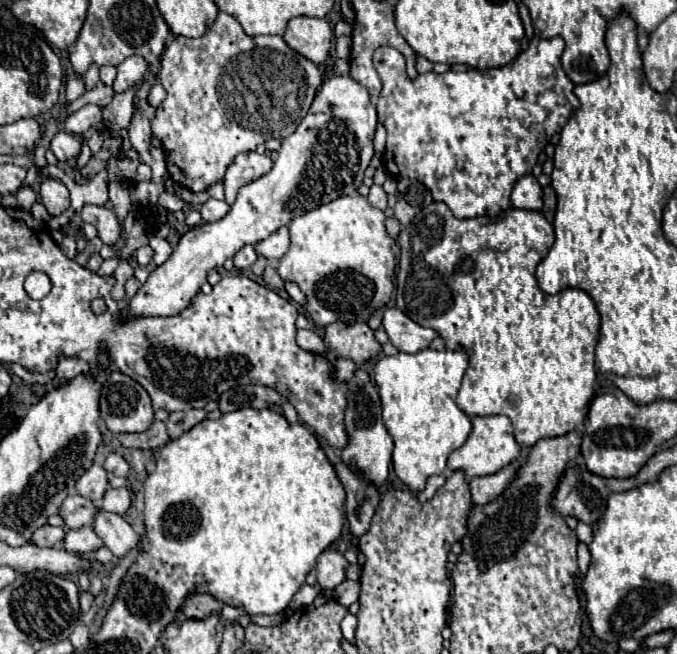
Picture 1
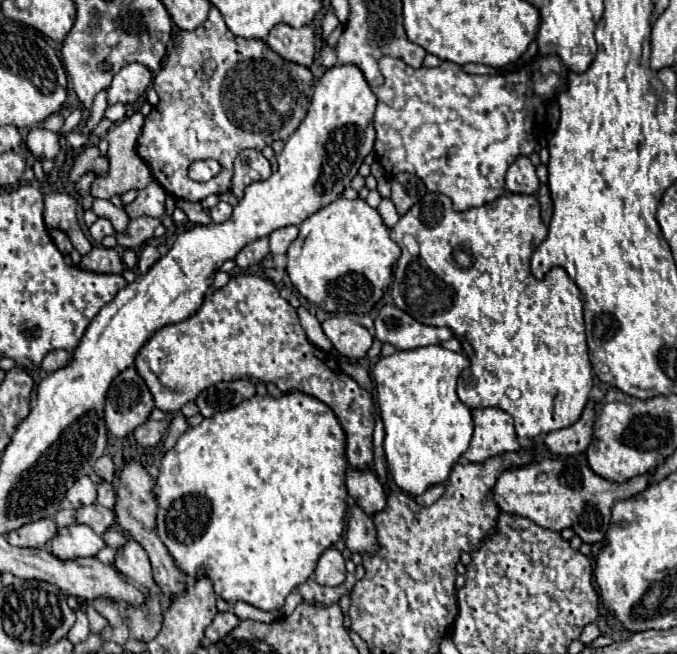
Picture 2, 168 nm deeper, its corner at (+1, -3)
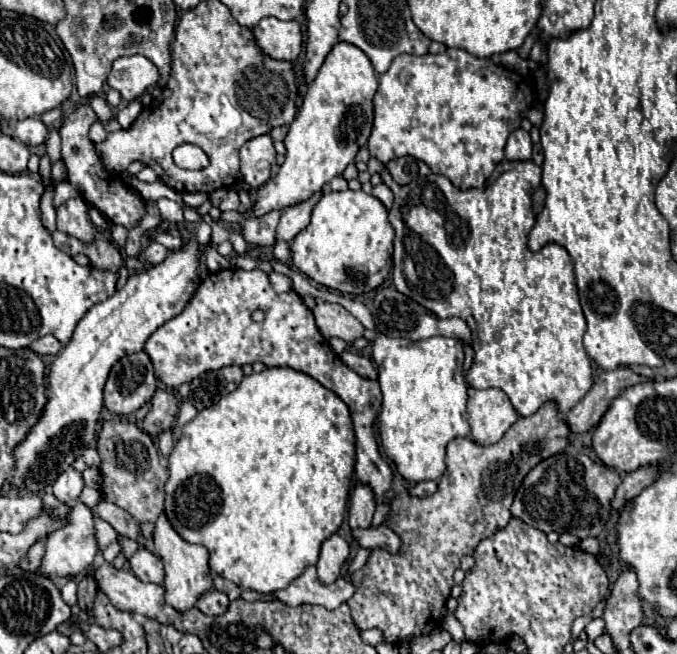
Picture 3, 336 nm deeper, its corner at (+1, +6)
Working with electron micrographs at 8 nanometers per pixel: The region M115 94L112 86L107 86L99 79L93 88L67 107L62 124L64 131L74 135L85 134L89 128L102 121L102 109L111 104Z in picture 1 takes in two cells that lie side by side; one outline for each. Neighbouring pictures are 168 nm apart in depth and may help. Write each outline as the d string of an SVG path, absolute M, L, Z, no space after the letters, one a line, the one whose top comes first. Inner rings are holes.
M97 81L97 84L89 90L85 92L78 100L72 102L69 107L67 107L67 113L73 113L87 104L94 104L102 109L107 108L111 101L113 100L113 96L115 96L116 92L113 91L112 86L107 86L104 82Z
M87 104L73 113L65 114L62 125L64 131L68 133L83 135L89 128L101 121L102 108L94 104Z

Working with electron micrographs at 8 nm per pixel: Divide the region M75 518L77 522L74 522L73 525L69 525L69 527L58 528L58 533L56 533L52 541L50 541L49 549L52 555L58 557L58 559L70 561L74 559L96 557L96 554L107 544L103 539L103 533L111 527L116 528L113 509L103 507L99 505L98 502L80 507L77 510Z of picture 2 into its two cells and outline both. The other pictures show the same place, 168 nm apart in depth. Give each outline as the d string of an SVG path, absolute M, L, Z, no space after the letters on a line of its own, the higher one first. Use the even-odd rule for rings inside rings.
M98 502L85 507L80 507L77 510L75 518L77 519L77 523L87 525L100 536L103 536L103 533L111 527L116 528L113 509L103 507L102 505L99 505Z
M74 522L69 527L58 528L58 533L50 541L49 549L54 557L70 561L96 557L106 544L103 536L97 535L92 528Z

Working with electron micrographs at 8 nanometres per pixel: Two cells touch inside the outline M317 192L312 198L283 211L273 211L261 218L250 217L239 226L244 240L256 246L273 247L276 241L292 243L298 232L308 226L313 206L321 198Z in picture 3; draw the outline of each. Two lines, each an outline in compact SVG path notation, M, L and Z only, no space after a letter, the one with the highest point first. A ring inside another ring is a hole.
M317 192L312 198L295 206L290 206L281 211L280 219L275 230L277 241L292 243L298 232L308 226L311 220L313 206L321 198L322 192Z
M281 211L264 214L261 218L250 217L239 226L244 240L256 246L273 247L276 240L275 230L280 219Z

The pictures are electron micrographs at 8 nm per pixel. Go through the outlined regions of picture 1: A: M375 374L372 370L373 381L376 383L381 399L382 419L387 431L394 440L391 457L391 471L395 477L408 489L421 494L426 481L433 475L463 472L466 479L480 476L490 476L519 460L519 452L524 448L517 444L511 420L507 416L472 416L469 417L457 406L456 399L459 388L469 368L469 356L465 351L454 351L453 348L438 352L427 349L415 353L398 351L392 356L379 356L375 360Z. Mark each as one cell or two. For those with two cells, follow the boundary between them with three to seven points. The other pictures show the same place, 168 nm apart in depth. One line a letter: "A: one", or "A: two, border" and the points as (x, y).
A: two, border (470, 417), (470, 432), (466, 440), (448, 456), (445, 465), (447, 471)

